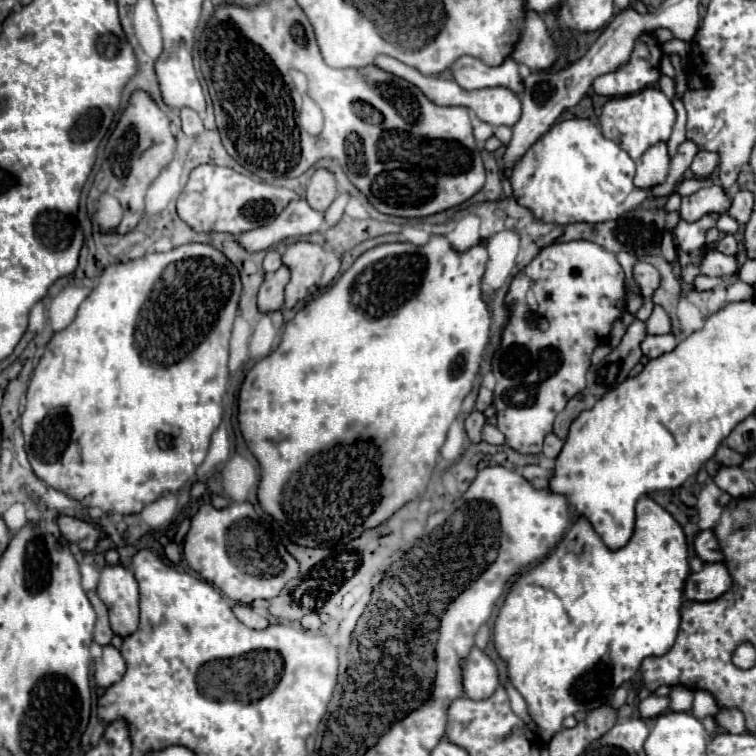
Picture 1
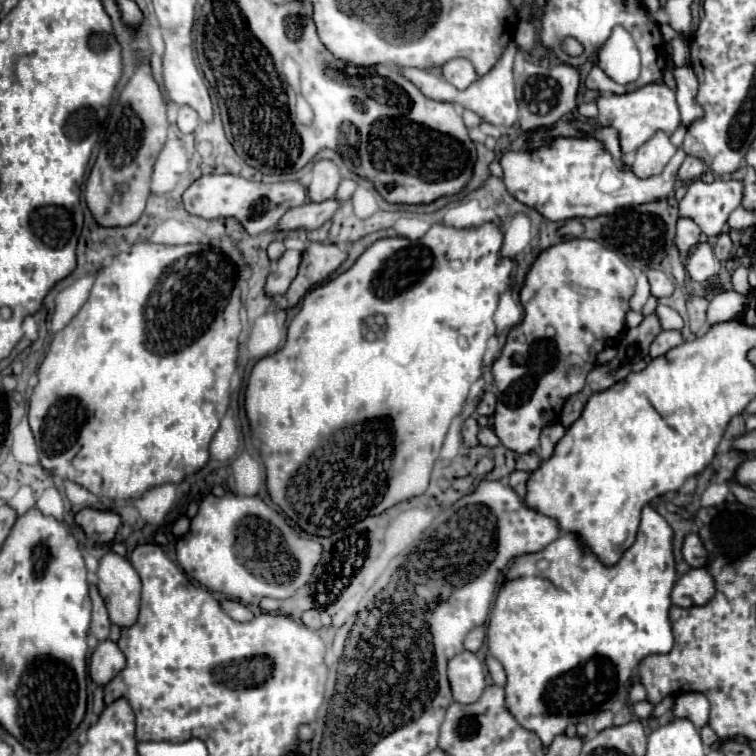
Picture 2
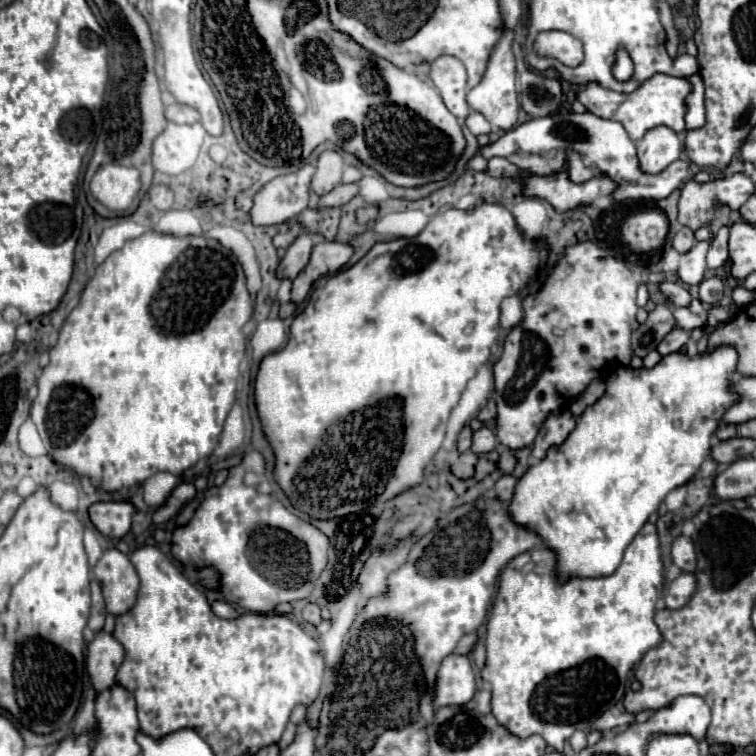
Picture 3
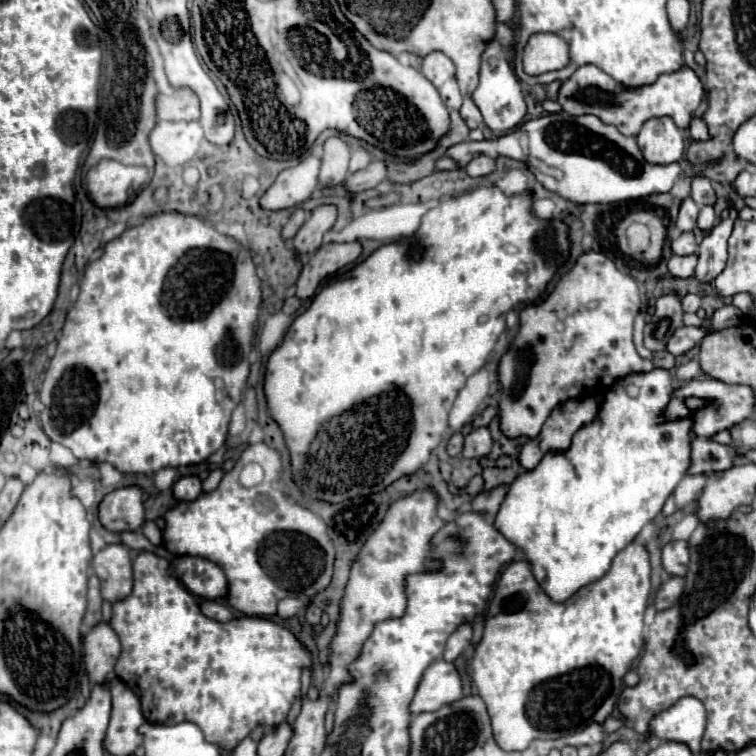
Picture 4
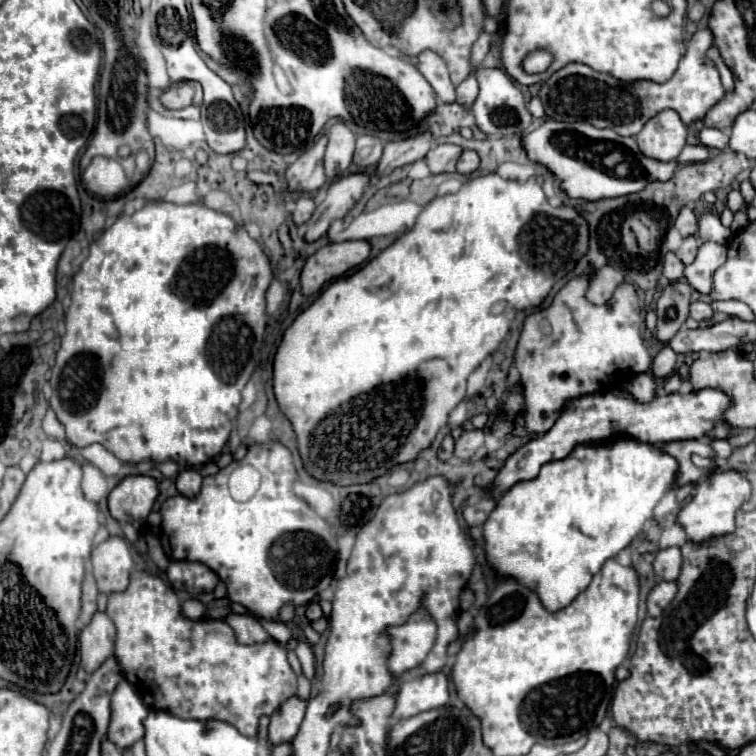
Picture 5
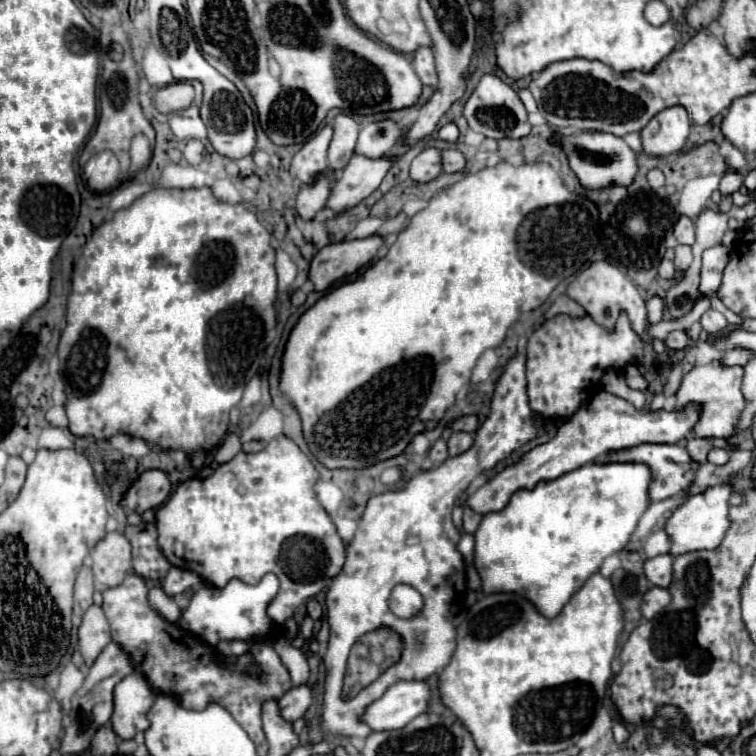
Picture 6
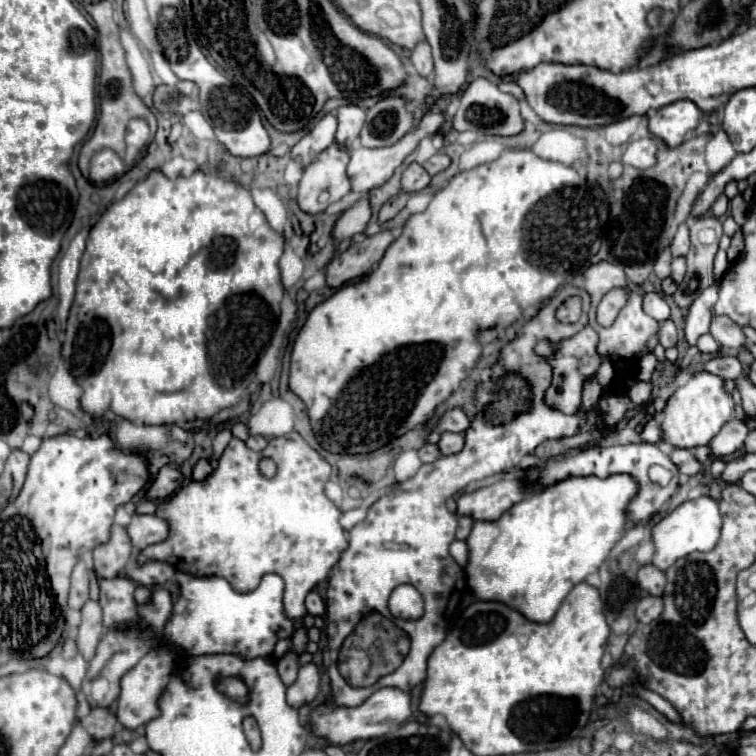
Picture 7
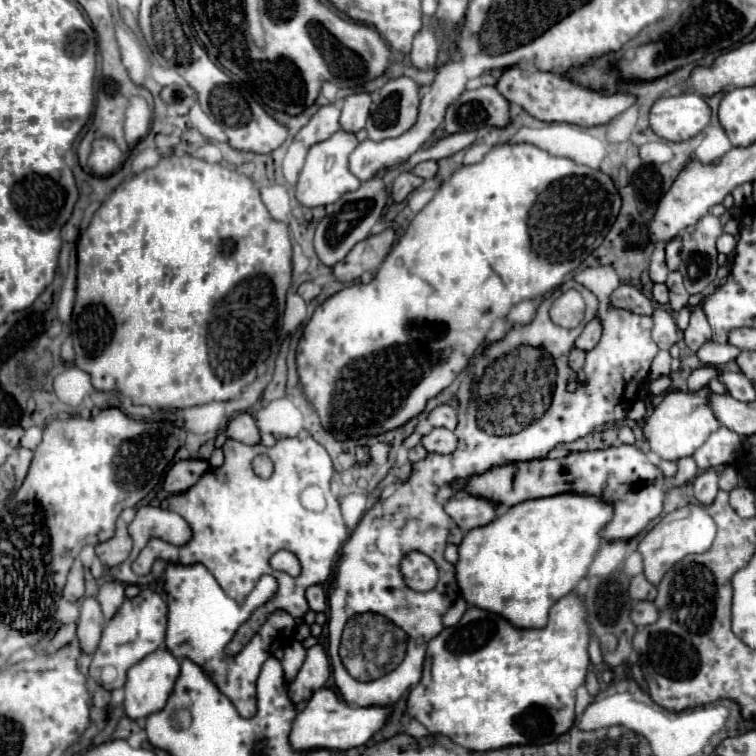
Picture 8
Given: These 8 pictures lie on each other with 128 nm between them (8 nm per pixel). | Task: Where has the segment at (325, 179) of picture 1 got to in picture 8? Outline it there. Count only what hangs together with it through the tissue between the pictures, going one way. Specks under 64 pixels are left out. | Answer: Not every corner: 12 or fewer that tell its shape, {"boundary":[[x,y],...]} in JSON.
{"boundary":[[368,92],[350,94],[342,102],[340,126],[358,132],[370,114]]}

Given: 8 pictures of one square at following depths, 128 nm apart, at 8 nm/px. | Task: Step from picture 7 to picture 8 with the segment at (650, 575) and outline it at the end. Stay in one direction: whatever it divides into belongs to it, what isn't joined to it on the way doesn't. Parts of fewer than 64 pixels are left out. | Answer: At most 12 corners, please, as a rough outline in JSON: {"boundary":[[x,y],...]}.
{"boundary":[[644,574],[630,582],[632,600],[654,600],[656,586]]}

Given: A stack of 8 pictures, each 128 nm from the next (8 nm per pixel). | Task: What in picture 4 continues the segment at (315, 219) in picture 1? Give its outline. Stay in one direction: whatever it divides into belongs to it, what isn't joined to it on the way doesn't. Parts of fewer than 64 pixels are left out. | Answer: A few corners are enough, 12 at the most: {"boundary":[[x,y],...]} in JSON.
{"boundary":[[372,160],[350,174],[344,186],[350,192],[376,188],[384,178],[386,162]]}

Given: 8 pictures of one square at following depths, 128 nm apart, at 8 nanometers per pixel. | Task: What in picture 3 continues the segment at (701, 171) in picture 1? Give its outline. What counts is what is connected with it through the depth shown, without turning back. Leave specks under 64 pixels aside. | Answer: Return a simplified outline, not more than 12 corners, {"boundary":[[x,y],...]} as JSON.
{"boundary":[[556,112],[480,146],[520,170],[616,182],[614,200],[660,200],[686,160],[642,172],[622,124]]}

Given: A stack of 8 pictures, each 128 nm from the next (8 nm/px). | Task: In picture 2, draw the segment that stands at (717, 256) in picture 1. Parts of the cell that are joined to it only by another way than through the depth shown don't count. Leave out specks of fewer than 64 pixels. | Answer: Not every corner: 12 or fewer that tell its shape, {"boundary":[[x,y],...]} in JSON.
{"boundary":[[698,244],[686,256],[694,282],[708,282],[720,272],[710,244]]}

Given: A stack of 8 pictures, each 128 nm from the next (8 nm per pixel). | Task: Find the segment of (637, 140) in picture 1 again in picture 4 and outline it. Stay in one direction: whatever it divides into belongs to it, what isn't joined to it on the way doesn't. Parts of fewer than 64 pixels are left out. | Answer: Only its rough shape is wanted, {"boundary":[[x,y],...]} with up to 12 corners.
{"boundary":[[586,64],[562,82],[568,116],[636,136],[654,116],[688,128],[708,90],[690,66],[630,90]]}

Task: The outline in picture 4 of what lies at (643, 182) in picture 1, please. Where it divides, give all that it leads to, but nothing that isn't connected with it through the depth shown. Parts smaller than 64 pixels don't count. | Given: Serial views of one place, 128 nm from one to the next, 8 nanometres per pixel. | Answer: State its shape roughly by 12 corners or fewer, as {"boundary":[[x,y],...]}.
{"boundary":[[668,116],[644,122],[636,140],[650,164],[684,154],[682,130]]}

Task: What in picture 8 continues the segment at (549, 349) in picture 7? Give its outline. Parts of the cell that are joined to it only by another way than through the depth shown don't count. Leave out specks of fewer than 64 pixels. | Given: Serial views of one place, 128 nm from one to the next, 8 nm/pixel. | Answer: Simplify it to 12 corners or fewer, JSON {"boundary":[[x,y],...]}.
{"boundary":[[598,318],[584,326],[576,348],[588,352],[602,336]]}

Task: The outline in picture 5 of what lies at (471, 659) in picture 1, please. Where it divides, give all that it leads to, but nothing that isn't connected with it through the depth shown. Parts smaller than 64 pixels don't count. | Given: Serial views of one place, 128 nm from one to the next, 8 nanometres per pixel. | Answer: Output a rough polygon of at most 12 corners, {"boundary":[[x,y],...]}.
{"boundary":[[442,672],[408,678],[392,718],[404,720],[448,702]]}

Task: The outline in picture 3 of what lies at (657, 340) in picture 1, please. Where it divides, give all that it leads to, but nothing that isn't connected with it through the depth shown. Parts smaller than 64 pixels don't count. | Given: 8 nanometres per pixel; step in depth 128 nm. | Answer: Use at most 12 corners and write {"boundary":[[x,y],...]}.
{"boundary":[[674,330],[662,340],[662,356],[680,352],[690,340],[690,332]]}

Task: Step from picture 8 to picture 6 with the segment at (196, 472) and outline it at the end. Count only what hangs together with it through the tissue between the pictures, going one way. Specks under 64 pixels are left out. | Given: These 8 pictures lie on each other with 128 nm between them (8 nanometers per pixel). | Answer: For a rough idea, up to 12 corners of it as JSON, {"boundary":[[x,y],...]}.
{"boundary":[[148,470],[122,506],[144,514],[170,494],[166,472]]}

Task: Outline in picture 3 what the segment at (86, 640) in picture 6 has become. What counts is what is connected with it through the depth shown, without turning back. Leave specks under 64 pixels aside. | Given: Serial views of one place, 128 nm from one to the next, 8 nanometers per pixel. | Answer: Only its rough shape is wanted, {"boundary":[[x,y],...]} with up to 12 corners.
{"boundary":[[98,632],[86,650],[96,692],[114,686],[124,648]]}

